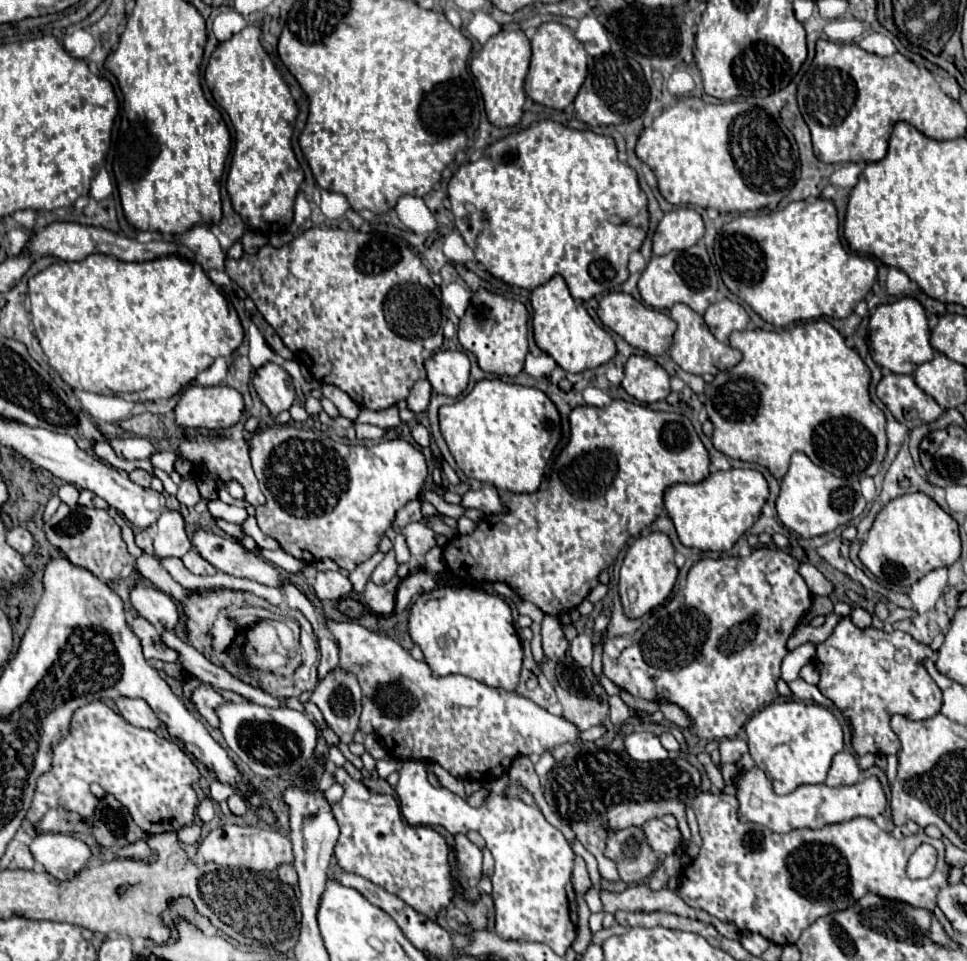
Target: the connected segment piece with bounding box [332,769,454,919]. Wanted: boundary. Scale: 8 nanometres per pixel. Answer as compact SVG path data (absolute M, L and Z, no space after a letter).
M336 769L334 777L344 787L344 797L332 807L340 825L340 837L334 847L338 865L398 895L426 917L436 919L436 913L454 895L446 841L428 825L410 825L402 817L394 797L370 791L364 783L354 781L346 769Z

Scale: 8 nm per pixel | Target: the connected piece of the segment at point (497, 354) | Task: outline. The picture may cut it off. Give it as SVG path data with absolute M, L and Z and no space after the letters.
M480 289L474 293L466 315L460 319L458 339L466 351L474 353L482 371L516 377L524 369L524 359L528 355L528 311L518 301L508 301Z

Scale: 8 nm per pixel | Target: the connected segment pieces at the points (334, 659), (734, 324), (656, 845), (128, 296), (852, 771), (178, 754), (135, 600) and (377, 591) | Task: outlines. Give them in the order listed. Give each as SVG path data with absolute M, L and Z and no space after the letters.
M328 635L318 641L318 649L320 649L318 679L322 679L326 673L330 673L332 669L338 667L338 647L336 647L336 641Z
M722 299L722 301L714 303L712 307L708 307L708 311L704 313L704 321L718 341L728 343L728 337L732 331L746 329L748 313L740 303Z
M648 819L642 829L644 829L648 845L658 855L670 855L674 851L680 853L686 847L686 843L680 841L680 831L666 827L662 819Z
M88 255L84 261L76 263L52 263L46 267L42 273L34 275L28 279L28 295L32 301L32 323L34 323L34 333L40 341L40 347L44 355L48 357L48 363L58 375L62 377L64 383L68 383L74 389L80 391L90 391L90 393L140 393L140 391L152 391L154 399L170 399L176 395L182 387L192 383L196 375L204 369L208 369L218 357L230 357L234 349L238 349L244 337L240 319L235 311L230 311L229 302L222 295L222 291L206 277L204 269L198 263L184 261L176 255L172 257L162 257L146 263L124 263L108 255Z
M842 751L832 759L832 767L828 773L828 779L824 781L828 787L842 787L858 783L862 777L862 771L858 767L858 761L852 753Z
M92 701L74 711L68 735L54 749L54 761L52 761L50 771L40 775L40 779L36 781L34 799L28 809L26 819L30 823L34 823L52 807L66 807L70 811L80 813L86 819L88 799L92 803L92 793L90 793L90 789L86 789L86 783L100 783L108 793L112 793L130 811L132 819L146 833L154 835L154 833L162 833L162 831L178 831L180 827L192 823L192 819L194 819L198 797L196 797L196 791L192 785L198 781L198 777L200 777L200 773L198 773L196 765L174 741L168 741L154 731L144 731L140 727L132 727L116 711L112 711L106 703Z
M136 585L130 591L130 601L140 617L150 623L160 623L166 629L174 629L178 623L178 607L170 595L158 591L156 587Z
M394 577L384 585L374 585L372 581L364 589L364 599L366 605L376 613L376 615L392 615L394 613L394 603L396 603L396 589L398 589L400 579Z

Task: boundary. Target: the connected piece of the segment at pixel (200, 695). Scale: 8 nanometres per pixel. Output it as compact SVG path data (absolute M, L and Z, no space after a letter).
M200 685L198 689L194 689L192 693L192 703L196 705L198 713L212 725L212 727L218 727L218 717L216 717L216 709L226 703L226 699L222 695L218 695L214 691L214 687L210 685Z

